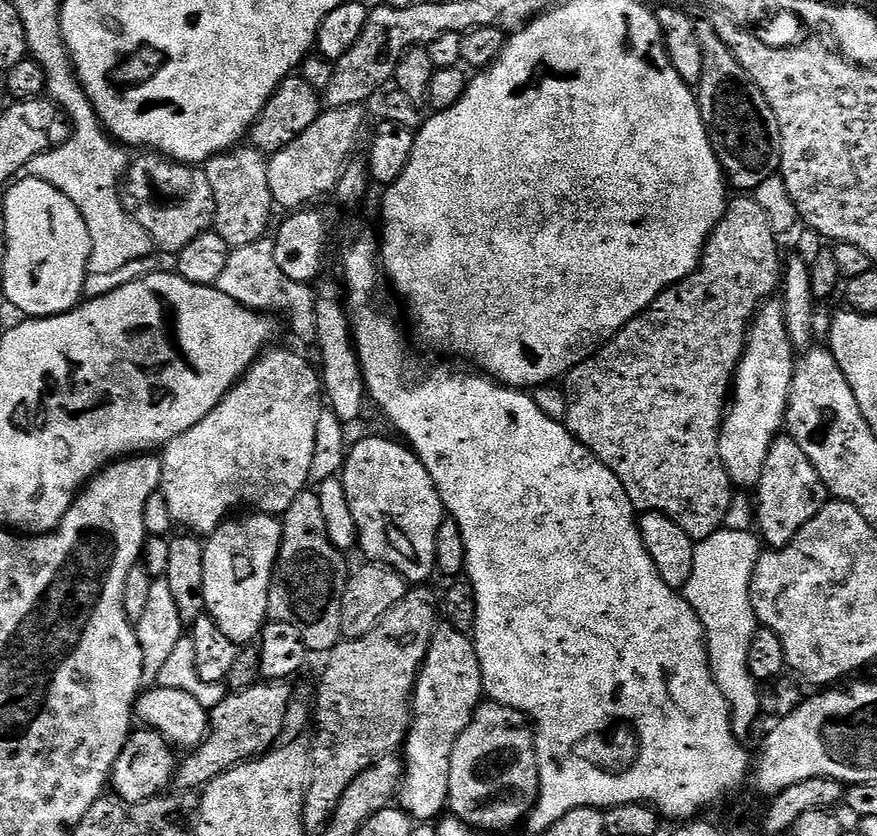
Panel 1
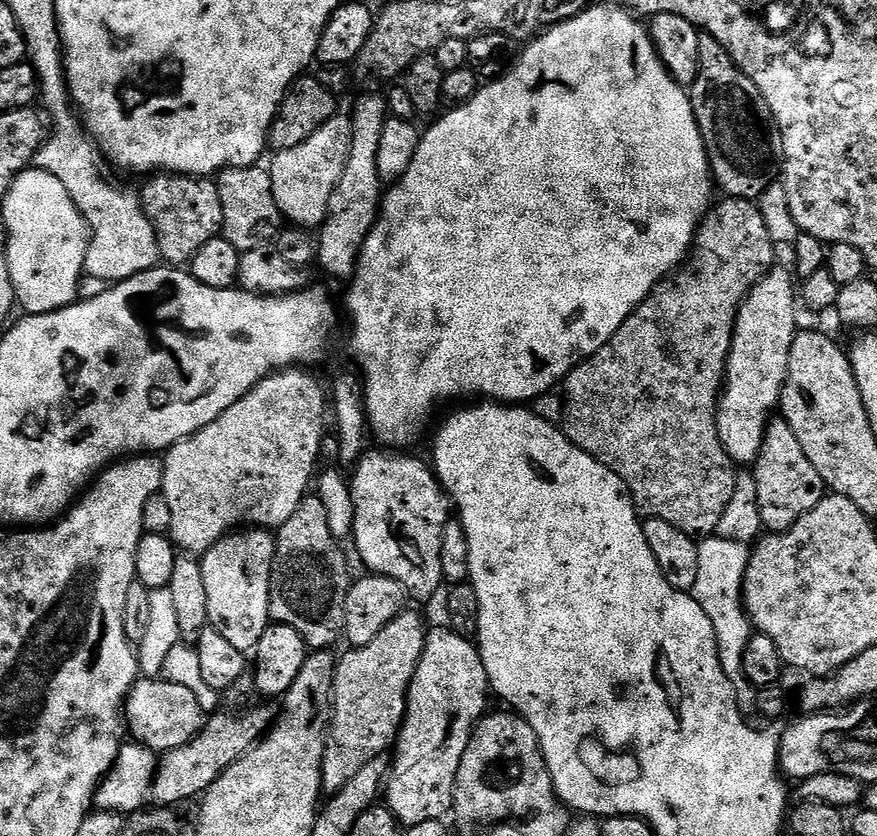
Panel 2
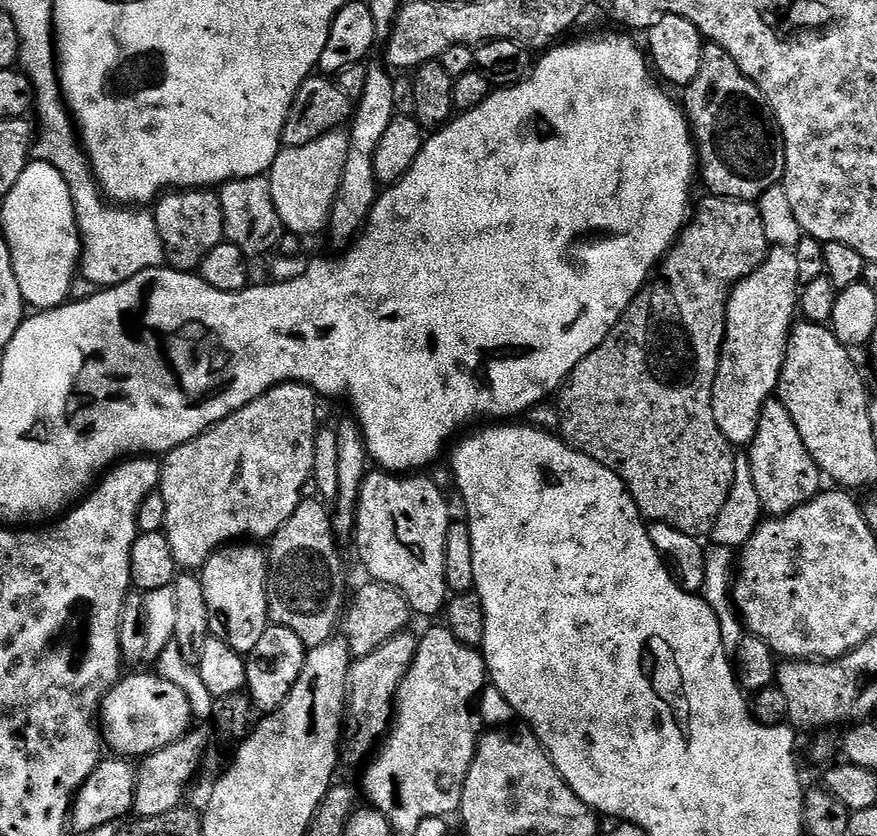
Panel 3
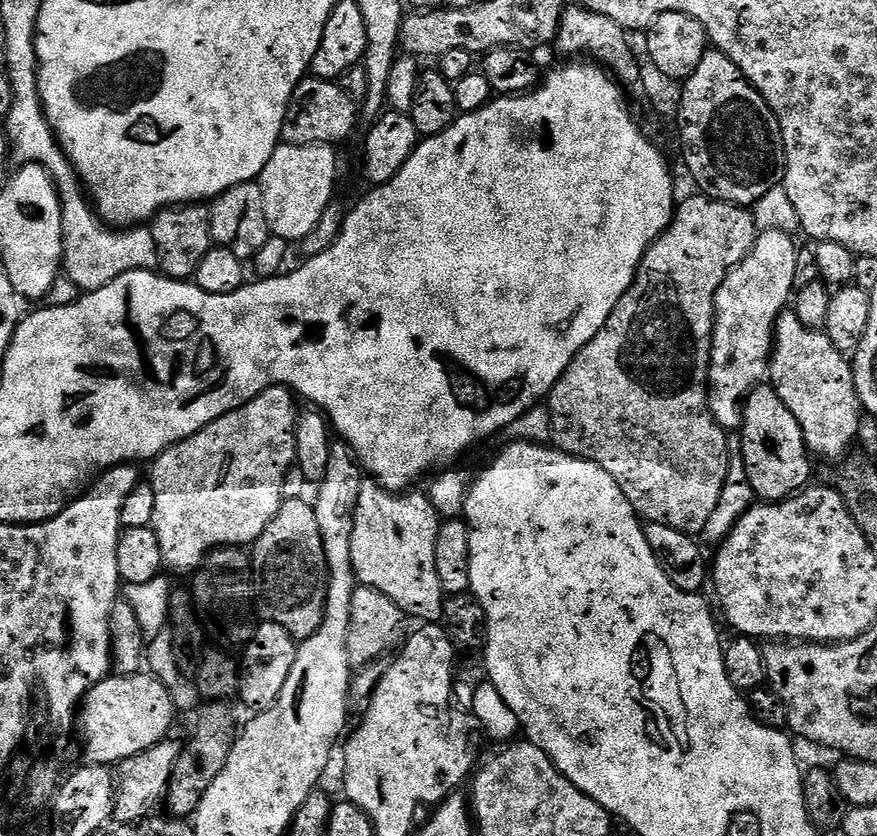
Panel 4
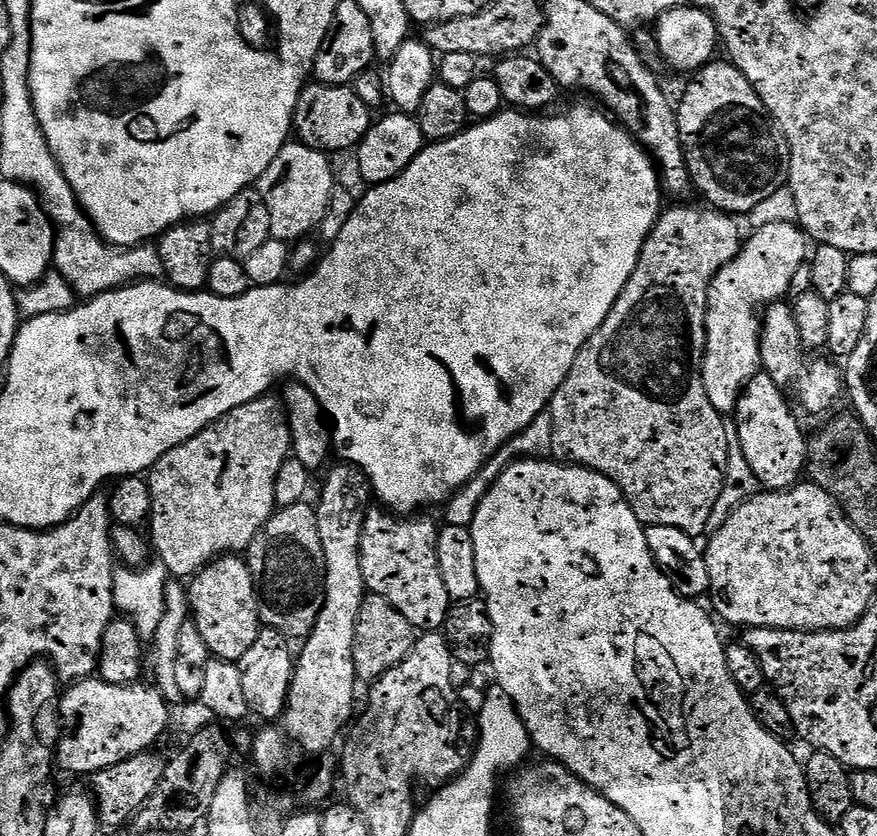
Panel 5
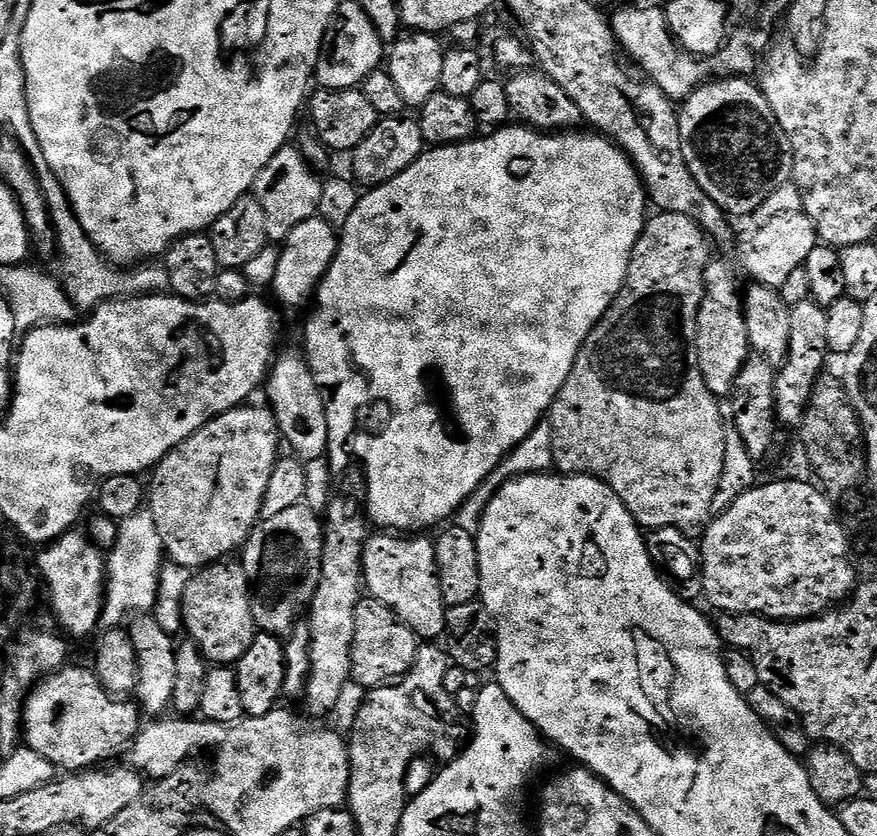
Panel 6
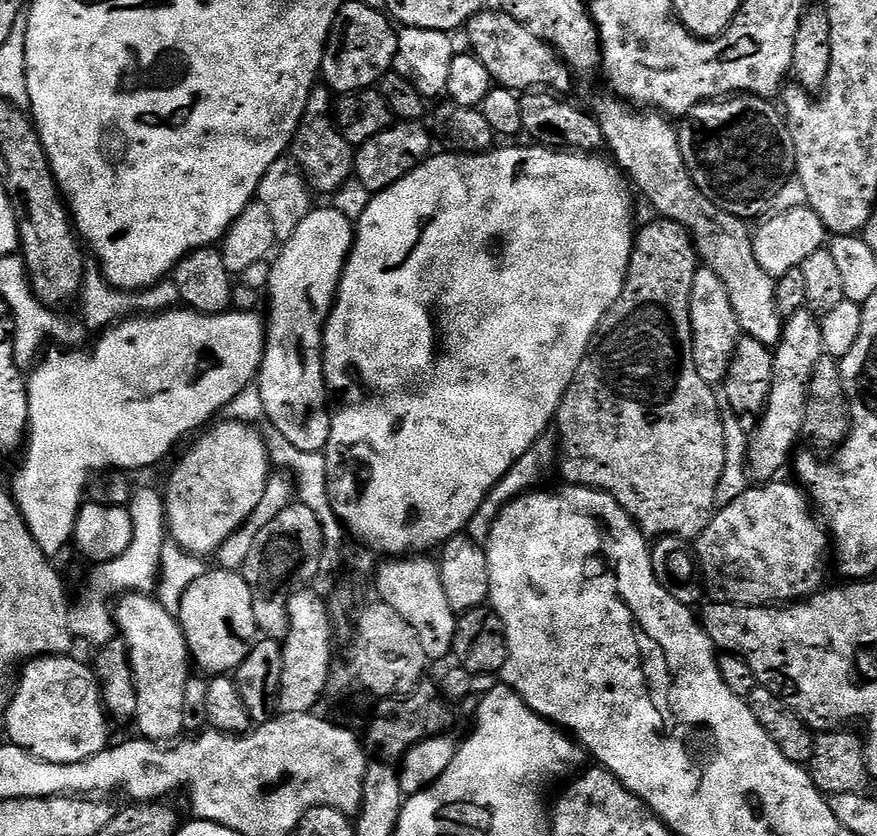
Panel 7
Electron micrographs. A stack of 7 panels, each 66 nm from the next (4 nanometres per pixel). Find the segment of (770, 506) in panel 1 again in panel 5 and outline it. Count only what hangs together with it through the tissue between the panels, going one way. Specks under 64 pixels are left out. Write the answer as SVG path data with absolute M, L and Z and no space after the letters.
M755 372L740 392L734 413L738 442L742 442L742 454L750 470L754 470L754 478L758 478L760 488L773 492L783 492L801 483L808 466L809 437L804 436L784 396L787 396L785 389L780 388L768 372Z

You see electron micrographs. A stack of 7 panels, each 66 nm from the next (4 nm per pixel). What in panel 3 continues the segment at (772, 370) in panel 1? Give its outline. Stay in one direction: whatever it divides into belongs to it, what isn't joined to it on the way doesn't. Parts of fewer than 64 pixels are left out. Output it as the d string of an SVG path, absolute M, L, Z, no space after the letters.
M773 247L767 258L750 275L739 280L728 293L728 309L726 310L726 330L724 344L720 348L718 374L712 387L712 405L714 406L714 422L718 422L718 430L734 446L751 444L758 428L758 418L762 406L773 399L780 386L782 362L786 358L788 334L798 316L798 293L802 285L798 278L798 258L790 248Z

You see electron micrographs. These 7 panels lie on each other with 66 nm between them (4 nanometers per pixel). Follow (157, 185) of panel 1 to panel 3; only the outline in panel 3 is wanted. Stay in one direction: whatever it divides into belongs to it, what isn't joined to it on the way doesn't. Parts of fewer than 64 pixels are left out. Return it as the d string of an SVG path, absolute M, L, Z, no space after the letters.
M207 188L169 191L155 201L154 215L158 234L162 238L167 267L176 268L179 272L195 273L200 267L202 258L210 250L214 250L214 246L225 243L219 191Z

